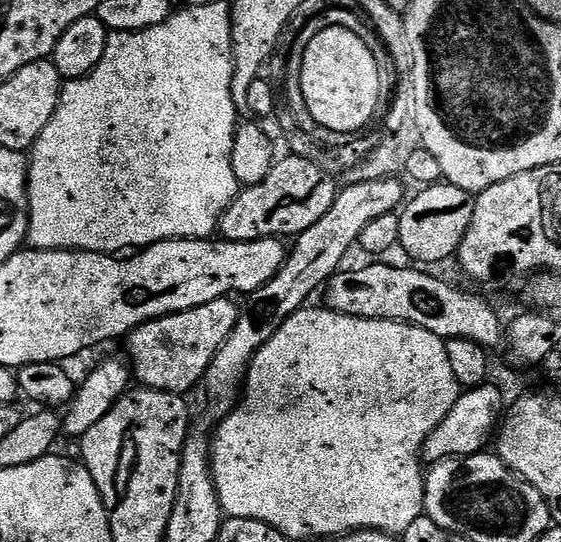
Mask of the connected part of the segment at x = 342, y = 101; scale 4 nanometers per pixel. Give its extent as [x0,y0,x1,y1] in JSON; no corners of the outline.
[298,26,379,134]

